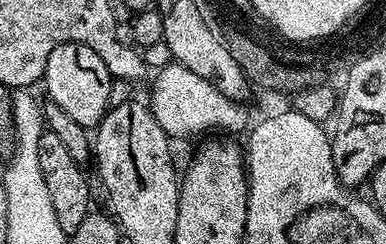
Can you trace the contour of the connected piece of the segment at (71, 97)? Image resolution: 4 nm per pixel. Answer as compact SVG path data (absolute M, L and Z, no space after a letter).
M64 43L51 49L51 57L47 57L43 86L51 102L59 105L67 117L72 117L83 128L93 129L110 108L113 80L107 65L99 61L99 53L95 53L95 49L82 43Z

